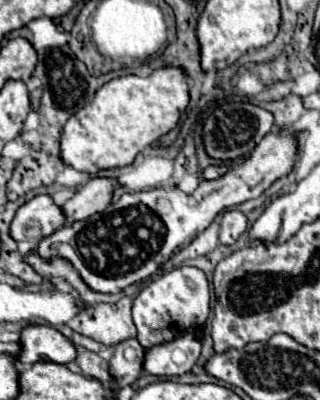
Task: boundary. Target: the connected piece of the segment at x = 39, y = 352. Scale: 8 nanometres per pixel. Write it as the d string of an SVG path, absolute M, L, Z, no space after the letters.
M43 324L25 326L19 334L19 346L21 352L17 356L17 362L21 362L23 366L31 366L41 360L55 364L69 364L77 356L75 346L71 346L71 342L63 338L63 334Z

